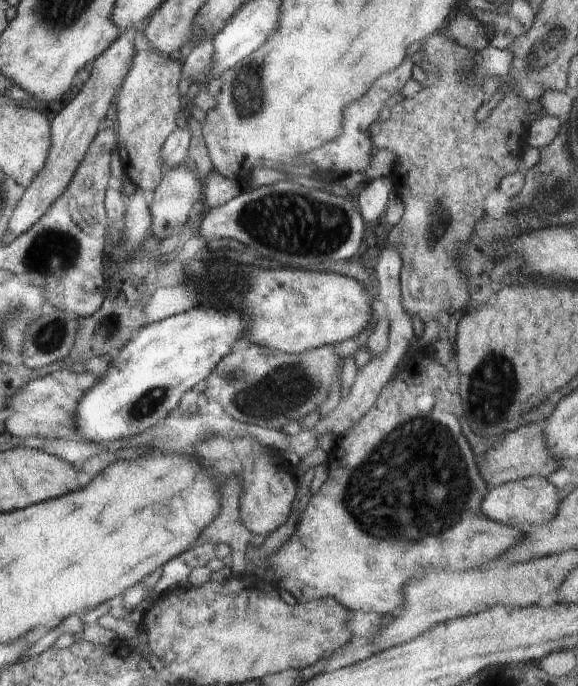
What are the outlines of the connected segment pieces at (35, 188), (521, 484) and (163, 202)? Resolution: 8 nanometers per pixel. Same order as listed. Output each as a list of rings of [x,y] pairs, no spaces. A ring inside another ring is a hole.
[[[136,29],[122,31],[116,41],[105,50],[96,61],[89,74],[88,81],[62,110],[52,120],[53,148],[49,152],[48,161],[41,173],[34,177],[33,184],[26,187],[22,199],[17,203],[8,220],[5,234],[1,242],[9,245],[18,235],[24,234],[52,206],[53,202],[62,196],[69,185],[78,165],[85,157],[91,142],[100,132],[98,124],[104,120],[108,108],[116,102],[124,77],[128,74],[136,54],[134,36]]]
[[[528,477],[517,482],[508,482],[490,487],[481,504],[485,517],[518,530],[549,523],[557,514],[561,503],[554,487],[544,477]]]
[[[187,162],[183,166],[174,167],[173,169],[168,169],[168,172],[164,172],[158,186],[153,190],[154,200],[149,207],[151,232],[153,237],[159,240],[160,243],[179,232],[195,211],[195,204],[202,200],[201,182],[198,181],[197,170],[190,169],[187,166]]]

